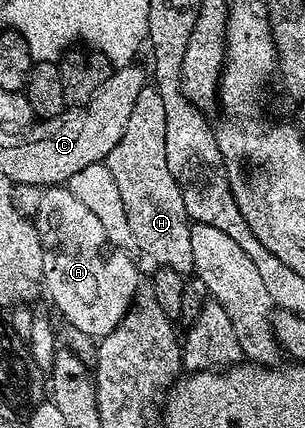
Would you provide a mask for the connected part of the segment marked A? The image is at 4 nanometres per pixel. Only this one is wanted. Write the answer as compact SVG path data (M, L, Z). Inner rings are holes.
M49 186L37 200L37 216L35 223L39 242L43 250L43 288L53 299L55 307L61 311L62 316L71 324L74 331L81 332L90 338L100 338L111 334L115 326L126 316L135 303L139 291L137 285L137 268L128 251L116 248L103 234L103 226L75 194L69 192L65 186Z

